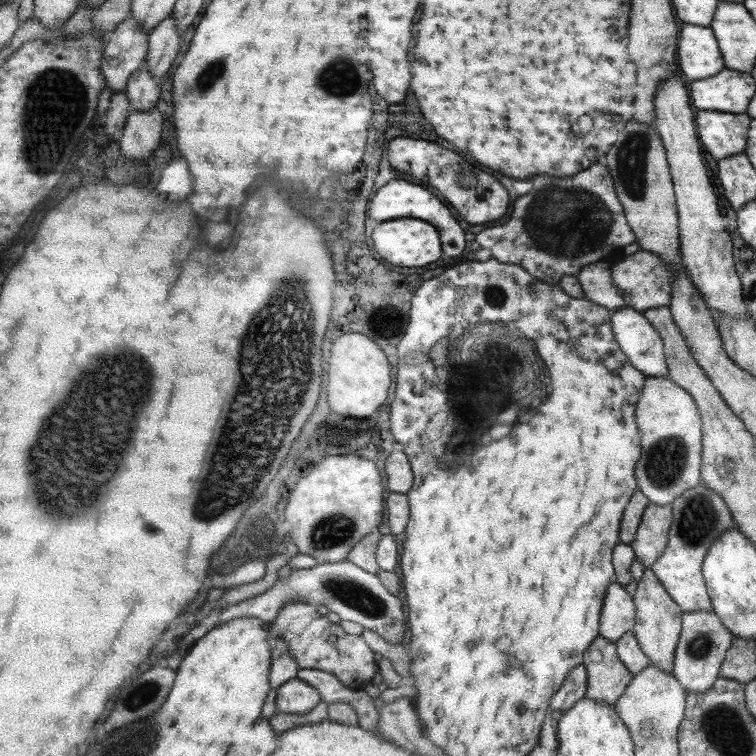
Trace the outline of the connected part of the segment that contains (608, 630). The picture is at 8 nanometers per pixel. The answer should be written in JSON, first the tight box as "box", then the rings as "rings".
{"box":[599,583,637,642],"rings":[[[619,583],[608,587],[599,622],[599,636],[616,642],[628,633],[634,626],[634,614],[637,614],[634,603],[632,596],[628,596],[628,592]]]}

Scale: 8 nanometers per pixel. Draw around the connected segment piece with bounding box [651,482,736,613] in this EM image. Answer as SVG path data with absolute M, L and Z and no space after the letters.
M703 482L685 490L672 501L671 506L674 508L674 520L671 524L670 540L663 555L656 559L651 569L684 613L700 610L710 612L714 608L703 578L703 562L712 545L725 532L736 527L734 516L724 504L723 498Z

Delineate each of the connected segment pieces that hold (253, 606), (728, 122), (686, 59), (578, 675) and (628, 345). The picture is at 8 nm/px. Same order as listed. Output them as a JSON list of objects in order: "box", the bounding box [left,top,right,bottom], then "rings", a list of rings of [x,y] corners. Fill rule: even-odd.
[{"box":[217,560,406,644],"rings":[[[348,560],[342,561],[342,562],[332,562],[332,563],[318,563],[316,566],[313,566],[312,568],[302,569],[302,570],[293,570],[291,574],[289,574],[289,578],[286,580],[278,580],[276,584],[273,586],[273,588],[270,588],[269,590],[265,591],[262,594],[259,594],[258,596],[253,596],[252,598],[243,600],[242,602],[239,602],[238,604],[228,605],[226,608],[223,609],[221,612],[221,615],[219,617],[219,620],[217,624],[220,624],[221,622],[226,622],[235,618],[246,618],[246,617],[254,617],[259,618],[264,623],[270,623],[275,620],[277,616],[279,616],[279,613],[289,602],[307,602],[310,605],[320,605],[320,606],[326,606],[328,608],[328,620],[333,623],[340,623],[341,621],[348,621],[348,622],[355,622],[360,624],[362,626],[363,630],[366,629],[371,630],[372,632],[375,632],[376,634],[379,634],[386,642],[389,642],[390,644],[404,644],[402,643],[402,640],[404,640],[404,636],[406,636],[406,614],[404,614],[404,608],[402,608],[402,602],[394,596],[394,594],[391,593],[387,589],[387,586],[383,585],[383,582],[380,582],[380,579],[378,578],[378,575],[372,574],[371,571],[364,570],[363,567],[356,566],[356,563],[350,562]]]},{"box":[697,110,751,161],"rings":[[[701,110],[697,114],[700,142],[716,161],[745,153],[751,119],[746,113]]]},{"box":[679,24,725,81],"rings":[[[684,24],[679,40],[679,70],[689,81],[712,78],[725,69],[719,41],[710,27]]]},{"box":[551,664,587,710],"rings":[[[583,664],[575,667],[572,674],[567,674],[568,682],[564,682],[564,686],[552,695],[551,707],[554,710],[568,710],[576,701],[587,696],[587,669]]]},{"box":[611,306,667,377],"rings":[[[631,306],[616,309],[611,325],[619,345],[637,369],[646,377],[667,376],[666,346],[642,312]]]}]

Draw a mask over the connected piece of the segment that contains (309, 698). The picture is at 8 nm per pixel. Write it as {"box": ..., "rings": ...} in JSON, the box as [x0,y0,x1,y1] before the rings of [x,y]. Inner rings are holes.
{"box":[277,677,322,715],"rings":[[[294,677],[278,687],[277,710],[280,713],[303,715],[310,713],[321,700],[322,695],[316,687]]]}

